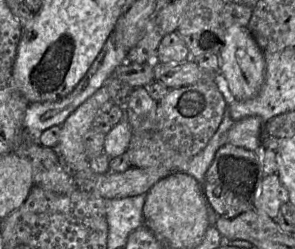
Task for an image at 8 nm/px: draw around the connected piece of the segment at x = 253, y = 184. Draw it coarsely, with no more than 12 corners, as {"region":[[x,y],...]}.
{"region":[[225,143],[202,188],[219,216],[254,209],[260,152]]}

